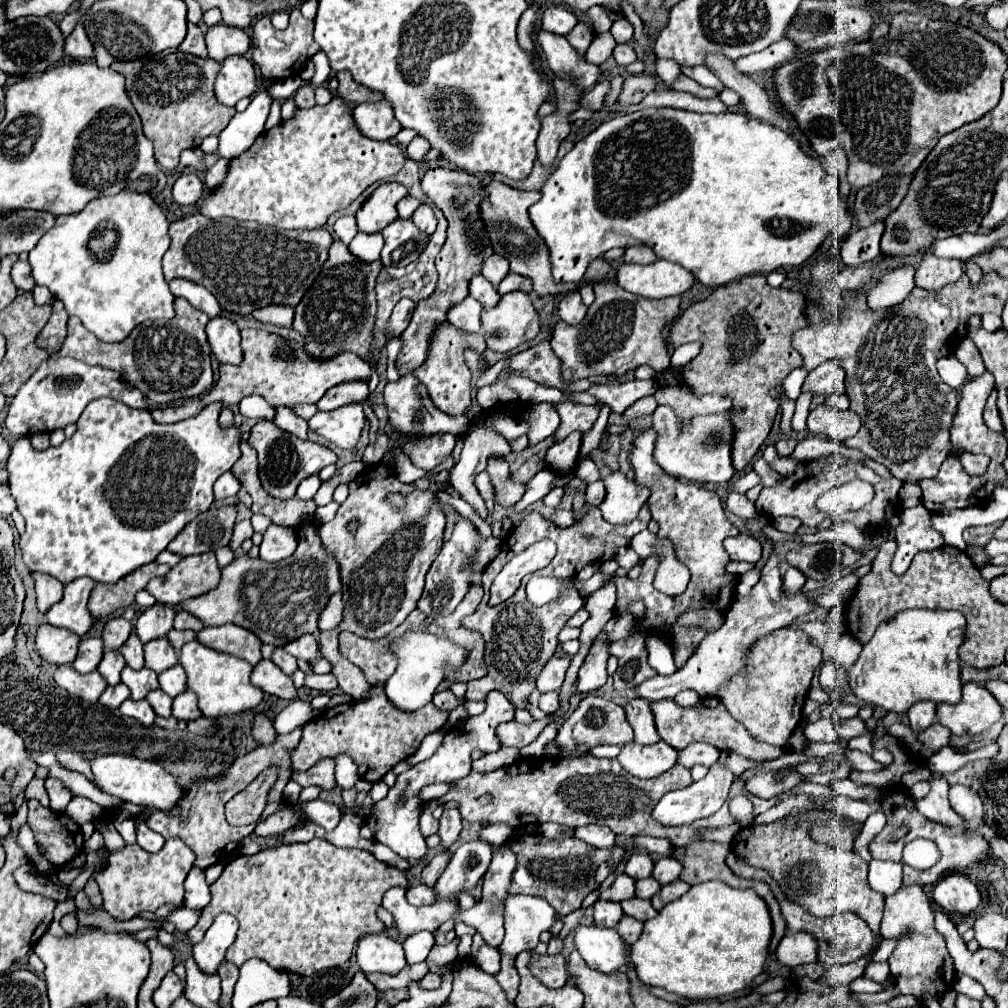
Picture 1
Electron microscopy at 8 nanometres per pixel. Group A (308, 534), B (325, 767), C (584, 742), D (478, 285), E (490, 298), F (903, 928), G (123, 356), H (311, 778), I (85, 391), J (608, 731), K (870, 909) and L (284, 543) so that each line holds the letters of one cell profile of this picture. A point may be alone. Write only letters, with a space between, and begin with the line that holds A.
A
B H
C J
D E
F
G
I
K
L

